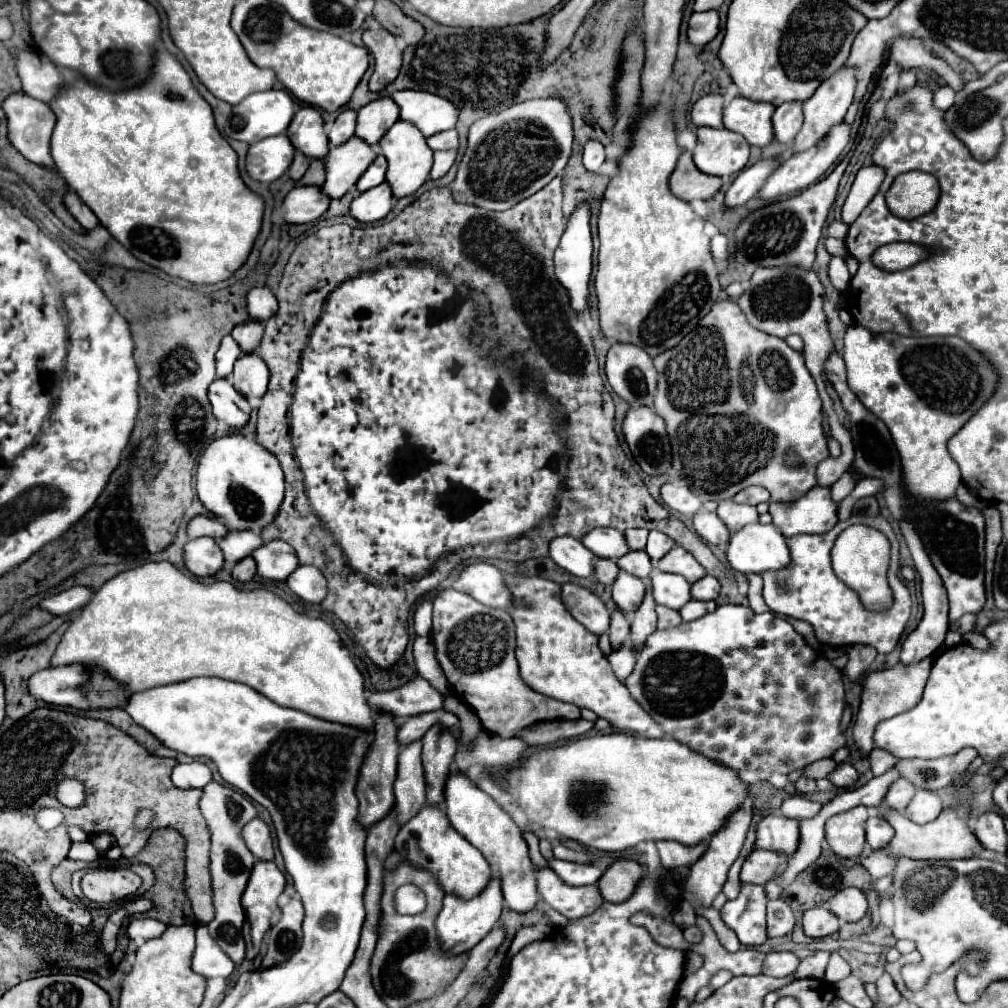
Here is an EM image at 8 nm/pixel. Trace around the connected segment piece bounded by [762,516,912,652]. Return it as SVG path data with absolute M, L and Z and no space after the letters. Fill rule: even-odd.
M850 516L844 522L838 522L830 532L826 534L816 534L816 536L794 536L788 540L788 548L792 554L790 566L776 570L776 572L764 572L764 600L768 608L776 614L784 614L790 618L800 618L806 620L814 626L816 638L822 644L828 646L850 646L850 644L870 644L878 652L890 652L898 640L900 634L910 618L912 610L912 600L910 600L910 590L906 584L898 578L900 570L900 558L898 558L898 540L892 532L892 526L882 518L868 518L868 516ZM850 524L866 524L876 530L880 530L888 542L892 544L892 554L890 554L890 568L888 568L888 582L894 592L894 606L888 612L868 612L862 610L864 606L860 604L858 596L854 590L850 590L842 580L836 578L832 564L830 564L830 550L834 546L836 536L848 528Z

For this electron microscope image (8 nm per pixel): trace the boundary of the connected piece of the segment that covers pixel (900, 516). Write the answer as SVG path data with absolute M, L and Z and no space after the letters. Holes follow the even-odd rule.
M832 350L828 360L824 362L824 374L838 392L842 406L850 414L850 434L854 442L854 470L844 472L838 482L830 488L834 502L840 502L846 498L858 480L854 480L854 472L860 478L878 478L884 482L882 496L886 500L888 510L892 512L894 520L902 522L908 520L916 526L916 532L920 532L920 538L924 542L924 548L936 566L936 572L942 576L942 582L948 590L950 600L950 622L956 622L964 614L978 614L986 604L986 590L984 590L984 516L976 508L966 508L956 498L950 498L946 502L938 500L916 500L912 494L906 494L906 482L902 472L900 454L892 442L892 436L884 422L876 418L846 384L846 368L844 360ZM944 550L944 554L940 554Z

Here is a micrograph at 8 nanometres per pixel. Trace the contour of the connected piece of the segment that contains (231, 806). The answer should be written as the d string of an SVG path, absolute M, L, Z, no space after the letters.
M208 782L208 786L202 788L200 798L200 810L206 818L206 824L212 832L212 848L210 848L210 876L212 876L212 894L214 894L214 920L208 924L210 936L216 940L216 944L236 962L240 964L244 960L244 940L242 940L242 924L244 924L244 910L240 906L242 892L246 888L246 882L250 878L252 866L256 862L254 854L244 844L240 830L246 822L256 818L256 808L252 802L238 790L222 786L218 782Z

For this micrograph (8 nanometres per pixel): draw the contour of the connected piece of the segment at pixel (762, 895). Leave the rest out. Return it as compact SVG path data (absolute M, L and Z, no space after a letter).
M740 882L740 894L722 908L722 920L736 932L742 946L762 946L766 934L766 892L762 886Z

